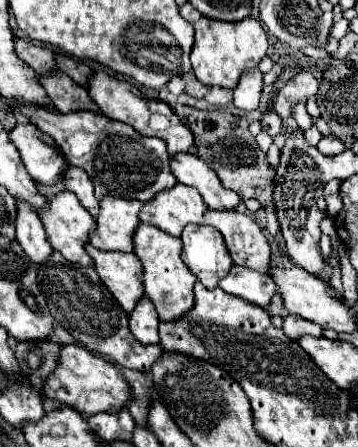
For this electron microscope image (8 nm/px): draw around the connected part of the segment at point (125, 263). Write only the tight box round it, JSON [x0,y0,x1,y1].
[87,245,145,313]

